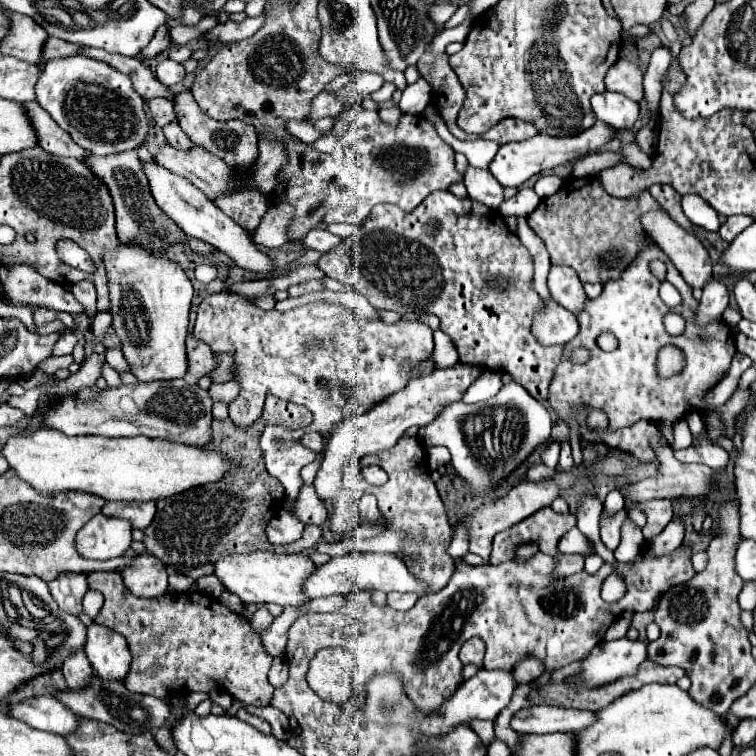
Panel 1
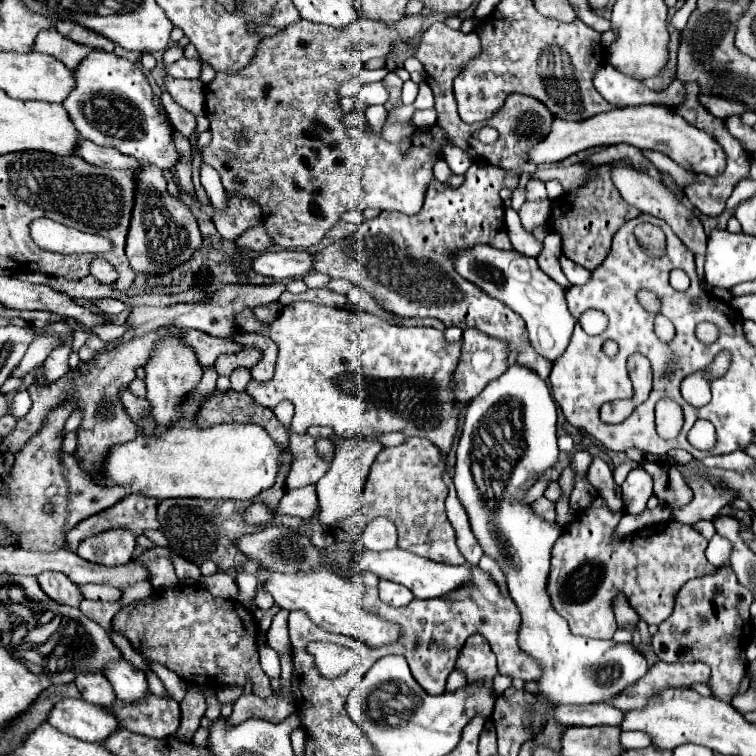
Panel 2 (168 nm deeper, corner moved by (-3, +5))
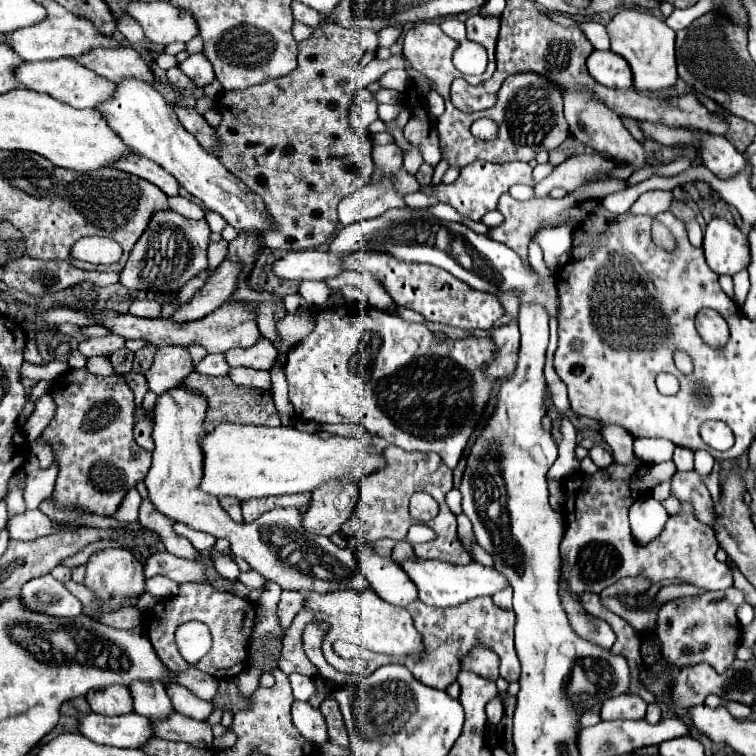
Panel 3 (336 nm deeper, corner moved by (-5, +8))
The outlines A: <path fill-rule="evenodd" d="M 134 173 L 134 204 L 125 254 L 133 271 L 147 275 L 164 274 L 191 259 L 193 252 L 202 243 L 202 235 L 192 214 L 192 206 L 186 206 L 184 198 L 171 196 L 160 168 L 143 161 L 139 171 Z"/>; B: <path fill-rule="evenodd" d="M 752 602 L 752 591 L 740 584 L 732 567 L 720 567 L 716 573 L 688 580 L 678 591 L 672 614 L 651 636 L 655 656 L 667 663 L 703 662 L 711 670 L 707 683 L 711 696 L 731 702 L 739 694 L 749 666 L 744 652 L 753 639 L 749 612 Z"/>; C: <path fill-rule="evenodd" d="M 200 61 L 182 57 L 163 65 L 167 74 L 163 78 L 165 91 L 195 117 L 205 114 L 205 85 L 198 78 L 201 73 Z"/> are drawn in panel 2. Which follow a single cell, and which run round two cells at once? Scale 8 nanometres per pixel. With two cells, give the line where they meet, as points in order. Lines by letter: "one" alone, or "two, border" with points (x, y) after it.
A: one
B: one
C: two, border (166, 75), (176, 78), (197, 78)

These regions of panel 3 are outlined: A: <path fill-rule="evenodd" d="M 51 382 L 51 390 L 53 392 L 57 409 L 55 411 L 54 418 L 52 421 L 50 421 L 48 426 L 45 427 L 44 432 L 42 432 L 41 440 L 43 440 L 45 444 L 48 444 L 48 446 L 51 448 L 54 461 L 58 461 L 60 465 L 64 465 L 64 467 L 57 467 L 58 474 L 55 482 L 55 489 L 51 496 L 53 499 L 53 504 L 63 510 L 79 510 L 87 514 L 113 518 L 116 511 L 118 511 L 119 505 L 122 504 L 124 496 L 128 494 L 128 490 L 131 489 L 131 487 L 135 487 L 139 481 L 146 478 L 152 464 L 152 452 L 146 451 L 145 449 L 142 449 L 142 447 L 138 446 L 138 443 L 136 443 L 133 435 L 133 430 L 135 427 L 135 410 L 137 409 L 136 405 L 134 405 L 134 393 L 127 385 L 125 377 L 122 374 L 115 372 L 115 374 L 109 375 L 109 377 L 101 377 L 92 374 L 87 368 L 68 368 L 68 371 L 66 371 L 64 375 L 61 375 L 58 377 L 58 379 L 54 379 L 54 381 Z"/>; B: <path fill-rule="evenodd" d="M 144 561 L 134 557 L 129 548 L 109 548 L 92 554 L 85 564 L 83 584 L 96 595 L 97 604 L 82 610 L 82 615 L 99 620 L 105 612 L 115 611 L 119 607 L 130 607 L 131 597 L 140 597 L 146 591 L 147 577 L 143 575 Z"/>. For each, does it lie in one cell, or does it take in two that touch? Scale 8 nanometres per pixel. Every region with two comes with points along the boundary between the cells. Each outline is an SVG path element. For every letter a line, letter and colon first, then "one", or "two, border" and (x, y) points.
A: one
B: one

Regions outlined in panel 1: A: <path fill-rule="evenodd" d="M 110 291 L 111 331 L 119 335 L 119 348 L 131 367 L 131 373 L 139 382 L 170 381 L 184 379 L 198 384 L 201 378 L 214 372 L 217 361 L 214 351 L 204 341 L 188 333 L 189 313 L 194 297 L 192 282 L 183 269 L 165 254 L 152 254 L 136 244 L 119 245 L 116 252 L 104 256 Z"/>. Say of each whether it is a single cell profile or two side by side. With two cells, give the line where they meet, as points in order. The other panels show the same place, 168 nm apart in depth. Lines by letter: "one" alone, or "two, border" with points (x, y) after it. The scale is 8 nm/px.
A: two, border (188, 333), (185, 337), (187, 372), (184, 378)

